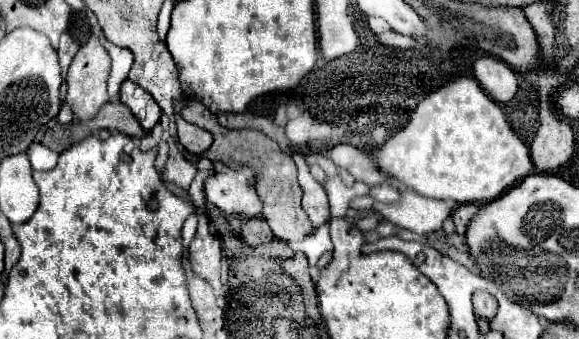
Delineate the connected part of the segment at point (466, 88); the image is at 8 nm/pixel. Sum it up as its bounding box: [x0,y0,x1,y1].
[374,78,534,206]

